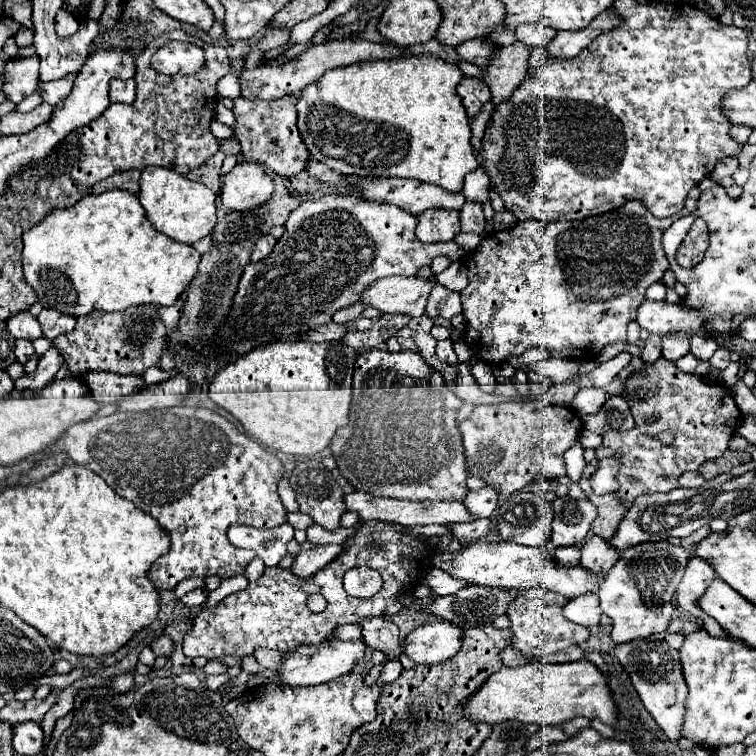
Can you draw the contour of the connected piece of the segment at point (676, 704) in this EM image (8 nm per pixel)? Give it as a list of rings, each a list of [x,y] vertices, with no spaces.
[[[640,639],[634,643],[618,645],[614,649],[618,661],[628,671],[634,689],[638,691],[644,707],[666,733],[672,743],[682,737],[682,719],[686,715],[686,683],[682,675],[680,653],[668,645],[664,639]]]

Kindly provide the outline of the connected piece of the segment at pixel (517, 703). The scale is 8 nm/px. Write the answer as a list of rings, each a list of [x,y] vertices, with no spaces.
[[[590,661],[574,663],[526,663],[520,667],[502,667],[492,673],[484,685],[470,695],[470,701],[462,703],[464,715],[472,723],[500,723],[520,721],[538,725],[560,725],[574,715],[588,719],[598,717],[602,723],[612,725],[616,721],[616,707],[610,697],[604,675]]]

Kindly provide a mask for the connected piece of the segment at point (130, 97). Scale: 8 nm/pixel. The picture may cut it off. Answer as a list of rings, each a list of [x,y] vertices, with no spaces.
[[[112,79],[110,81],[110,101],[112,103],[132,103],[136,97],[134,79]]]

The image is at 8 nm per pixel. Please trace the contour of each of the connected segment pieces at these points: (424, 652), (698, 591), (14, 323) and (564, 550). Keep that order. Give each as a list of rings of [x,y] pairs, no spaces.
[[[446,621],[416,627],[404,639],[404,653],[424,665],[436,665],[458,653],[462,629]]]
[[[692,557],[686,565],[686,573],[678,585],[678,603],[686,611],[696,611],[696,599],[704,595],[706,587],[714,581],[714,569],[700,557]]]
[[[20,311],[16,315],[12,315],[8,321],[8,331],[16,337],[16,339],[38,339],[42,335],[40,323],[38,319],[30,313],[30,311]]]
[[[560,547],[560,549],[554,549],[554,559],[558,563],[564,563],[564,565],[570,565],[570,563],[580,563],[580,551],[574,549],[574,547]]]

